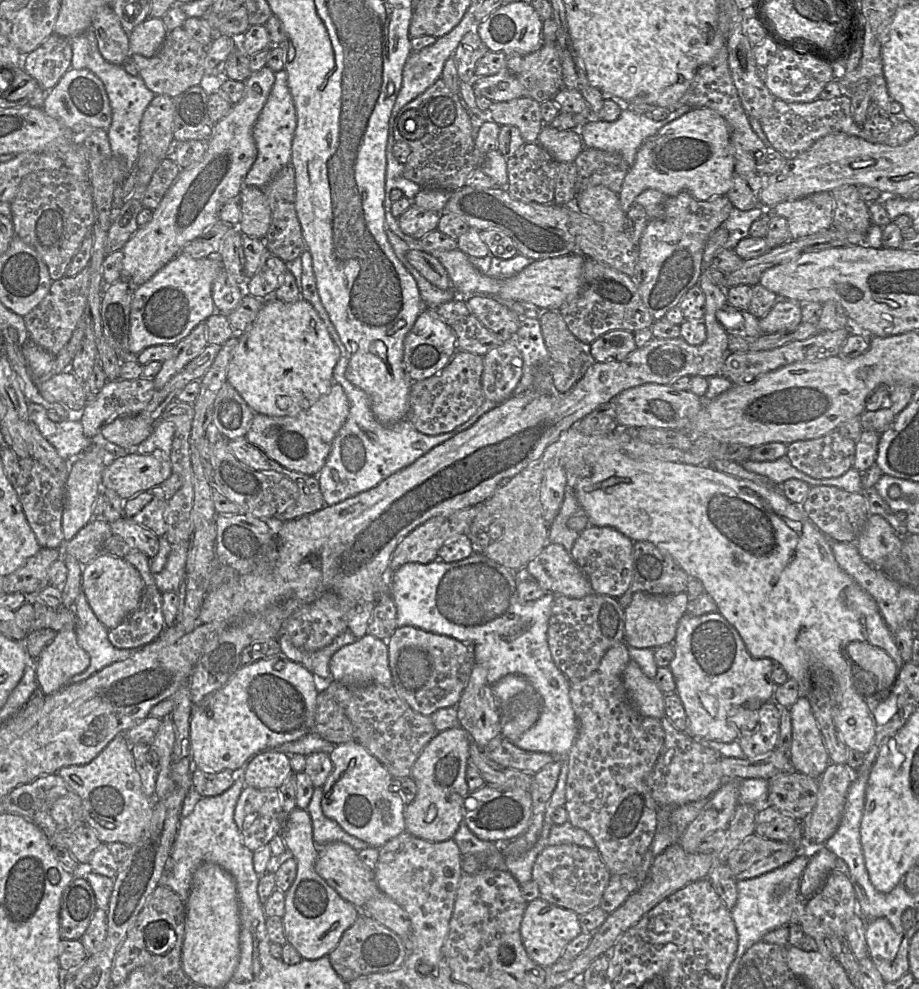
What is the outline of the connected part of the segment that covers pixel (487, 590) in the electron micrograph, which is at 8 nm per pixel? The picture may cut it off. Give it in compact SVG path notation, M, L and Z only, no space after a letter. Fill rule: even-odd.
M479 550L452 563L435 560L429 564L404 564L393 572L391 581L391 596L397 608L397 628L413 626L466 643L473 650L476 664L487 670L491 685L509 674L525 678L541 698L541 712L536 723L514 744L525 751L545 752L557 757L556 760L565 759L578 736L579 724L569 697L570 682L553 662L548 647L548 622L556 595L545 592L535 601L521 602L517 594L515 572L489 559Z

